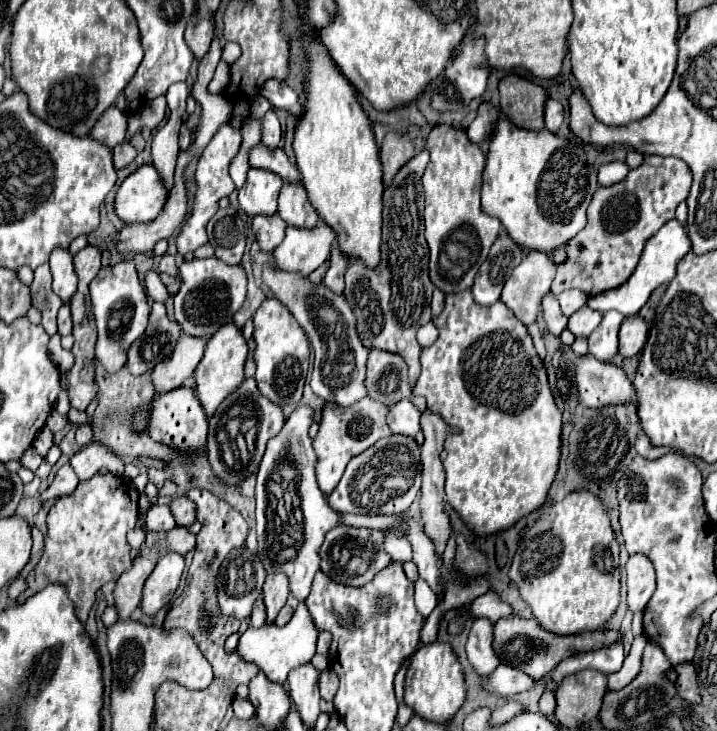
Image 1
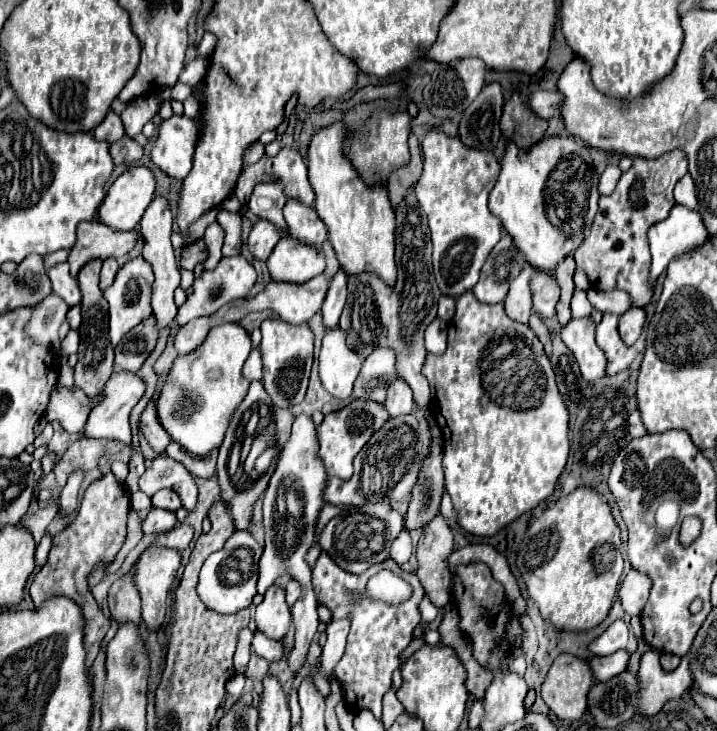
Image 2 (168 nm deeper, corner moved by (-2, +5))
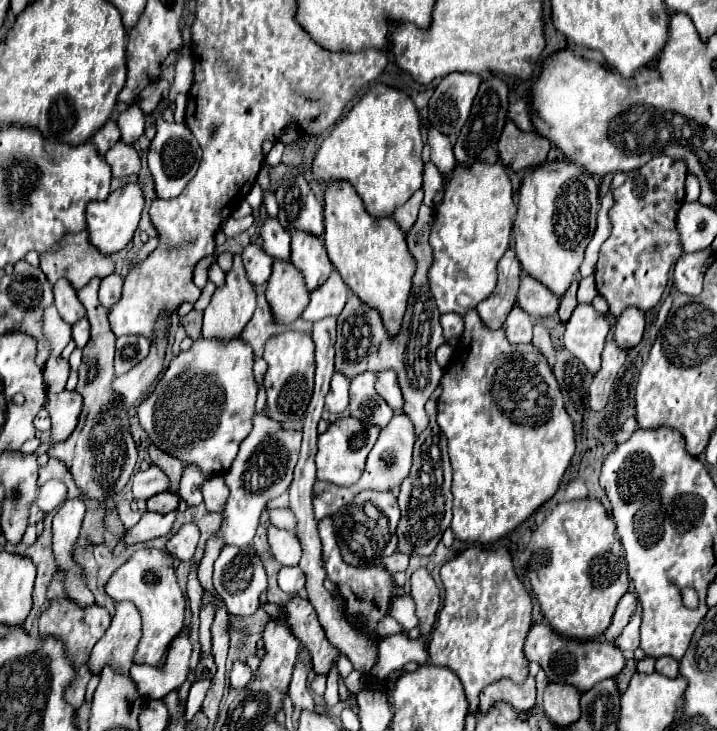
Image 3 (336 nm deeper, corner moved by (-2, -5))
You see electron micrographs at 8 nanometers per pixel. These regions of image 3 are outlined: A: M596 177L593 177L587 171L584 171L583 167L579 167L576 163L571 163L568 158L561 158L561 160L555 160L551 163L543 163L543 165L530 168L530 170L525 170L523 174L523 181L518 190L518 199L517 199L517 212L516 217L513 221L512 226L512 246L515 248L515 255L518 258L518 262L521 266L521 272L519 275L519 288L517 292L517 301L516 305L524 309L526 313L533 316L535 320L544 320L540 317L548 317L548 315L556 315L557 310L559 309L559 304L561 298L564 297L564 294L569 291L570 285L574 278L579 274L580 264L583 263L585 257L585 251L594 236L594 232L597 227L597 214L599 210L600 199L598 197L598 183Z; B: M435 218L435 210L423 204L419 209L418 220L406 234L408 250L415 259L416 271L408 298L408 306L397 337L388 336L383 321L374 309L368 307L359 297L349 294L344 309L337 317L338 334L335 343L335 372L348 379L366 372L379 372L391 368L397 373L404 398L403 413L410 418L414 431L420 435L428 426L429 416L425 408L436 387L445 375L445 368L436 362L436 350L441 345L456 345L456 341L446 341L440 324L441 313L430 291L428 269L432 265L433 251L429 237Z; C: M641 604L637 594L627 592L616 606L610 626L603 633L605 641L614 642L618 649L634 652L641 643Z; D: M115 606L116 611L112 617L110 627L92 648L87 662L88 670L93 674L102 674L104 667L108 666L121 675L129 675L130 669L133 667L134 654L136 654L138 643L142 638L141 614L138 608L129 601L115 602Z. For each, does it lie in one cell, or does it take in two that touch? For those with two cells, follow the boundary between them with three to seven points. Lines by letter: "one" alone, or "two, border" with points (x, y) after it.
A: two, border (521, 270), (523, 269), (560, 298)
B: one
C: two, border (638, 603), (629, 621), (614, 641)
D: one

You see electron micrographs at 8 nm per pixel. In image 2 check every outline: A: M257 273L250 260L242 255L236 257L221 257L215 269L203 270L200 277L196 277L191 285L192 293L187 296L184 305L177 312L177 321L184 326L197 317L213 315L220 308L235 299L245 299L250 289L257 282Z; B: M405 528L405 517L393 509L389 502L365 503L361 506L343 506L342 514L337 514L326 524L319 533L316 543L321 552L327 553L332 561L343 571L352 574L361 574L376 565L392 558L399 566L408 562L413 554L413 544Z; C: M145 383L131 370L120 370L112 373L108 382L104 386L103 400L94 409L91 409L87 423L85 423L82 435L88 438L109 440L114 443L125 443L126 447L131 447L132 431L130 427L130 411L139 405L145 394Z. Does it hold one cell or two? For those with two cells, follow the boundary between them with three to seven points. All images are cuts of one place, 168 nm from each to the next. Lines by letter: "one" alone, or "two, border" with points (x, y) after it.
A: one
B: two, border (403, 528), (393, 542), (389, 552), (390, 557)
C: one

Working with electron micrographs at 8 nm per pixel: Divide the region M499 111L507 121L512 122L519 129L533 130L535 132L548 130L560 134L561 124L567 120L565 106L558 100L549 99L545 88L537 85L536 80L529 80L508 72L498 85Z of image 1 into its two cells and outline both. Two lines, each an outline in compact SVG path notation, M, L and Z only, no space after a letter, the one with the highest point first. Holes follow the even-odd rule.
M508 72L498 85L499 111L507 121L519 129L535 132L545 129L544 103L549 97L545 88L529 80Z
M547 99L547 102L544 103L544 130L560 134L561 124L565 120L567 120L565 106L558 100Z

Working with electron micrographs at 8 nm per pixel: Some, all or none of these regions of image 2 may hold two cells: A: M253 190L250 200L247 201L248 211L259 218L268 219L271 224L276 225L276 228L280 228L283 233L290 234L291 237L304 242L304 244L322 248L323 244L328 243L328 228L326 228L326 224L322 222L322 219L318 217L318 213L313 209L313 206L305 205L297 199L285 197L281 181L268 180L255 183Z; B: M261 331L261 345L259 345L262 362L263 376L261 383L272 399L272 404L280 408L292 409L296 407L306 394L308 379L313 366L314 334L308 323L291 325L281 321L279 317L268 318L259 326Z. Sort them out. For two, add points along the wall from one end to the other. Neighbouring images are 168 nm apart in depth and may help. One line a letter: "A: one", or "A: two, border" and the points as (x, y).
A: two, border (287, 198), (281, 209), (286, 224), (286, 232)
B: one

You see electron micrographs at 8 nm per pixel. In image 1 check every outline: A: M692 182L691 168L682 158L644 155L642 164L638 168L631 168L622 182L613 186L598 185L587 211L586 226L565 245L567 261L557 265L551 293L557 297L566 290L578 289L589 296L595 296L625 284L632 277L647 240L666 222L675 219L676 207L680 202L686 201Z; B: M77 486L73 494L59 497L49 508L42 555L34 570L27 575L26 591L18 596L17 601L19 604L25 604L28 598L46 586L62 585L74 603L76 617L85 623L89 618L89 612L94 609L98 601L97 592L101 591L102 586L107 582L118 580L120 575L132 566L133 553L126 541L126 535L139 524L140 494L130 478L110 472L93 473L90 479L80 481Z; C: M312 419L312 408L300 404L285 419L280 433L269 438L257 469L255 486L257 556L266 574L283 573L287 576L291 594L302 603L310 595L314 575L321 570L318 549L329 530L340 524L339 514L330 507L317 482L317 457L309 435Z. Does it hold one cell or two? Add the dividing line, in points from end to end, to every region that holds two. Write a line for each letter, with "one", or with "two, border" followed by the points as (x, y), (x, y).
A: one
B: one
C: one

